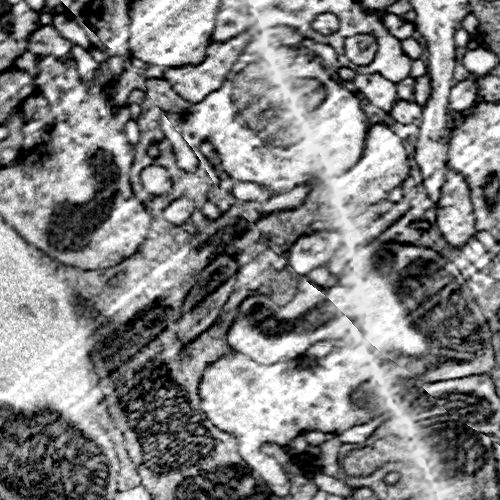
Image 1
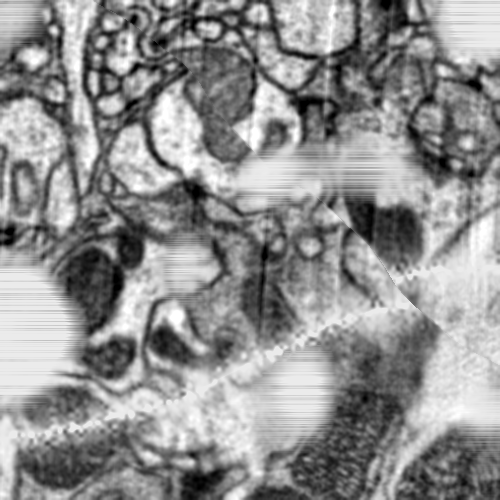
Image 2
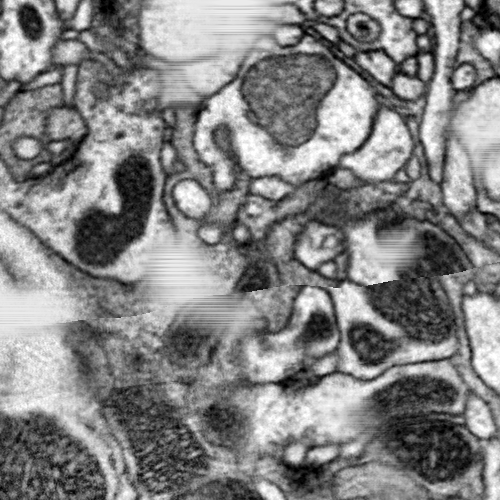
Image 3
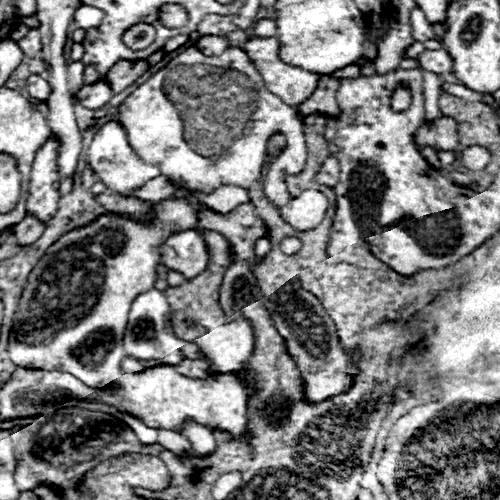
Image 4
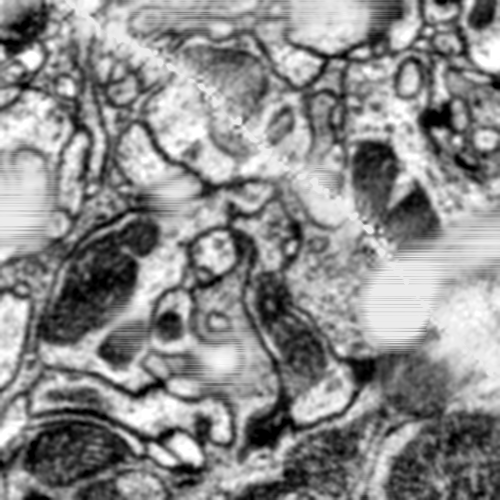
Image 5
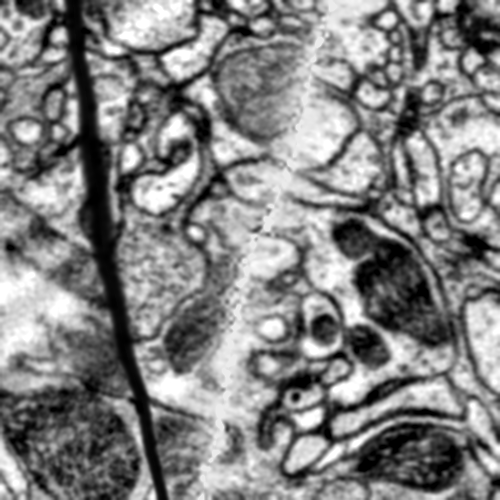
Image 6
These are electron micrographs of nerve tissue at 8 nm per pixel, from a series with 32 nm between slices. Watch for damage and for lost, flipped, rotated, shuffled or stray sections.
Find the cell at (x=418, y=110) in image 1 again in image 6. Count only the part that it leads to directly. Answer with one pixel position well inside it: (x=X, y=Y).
(x=370, y=97)

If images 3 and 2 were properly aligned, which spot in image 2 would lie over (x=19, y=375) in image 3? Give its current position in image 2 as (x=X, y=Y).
(x=482, y=381)

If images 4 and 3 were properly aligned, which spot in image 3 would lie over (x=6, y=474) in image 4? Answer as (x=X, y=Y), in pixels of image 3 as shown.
(x=491, y=485)

